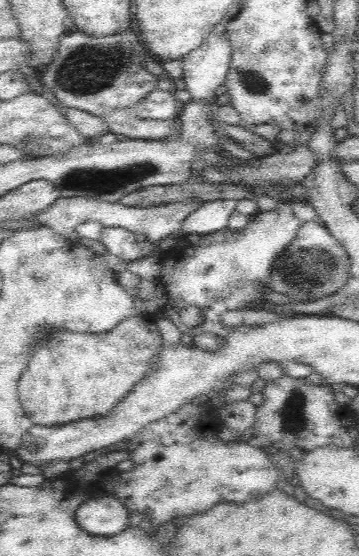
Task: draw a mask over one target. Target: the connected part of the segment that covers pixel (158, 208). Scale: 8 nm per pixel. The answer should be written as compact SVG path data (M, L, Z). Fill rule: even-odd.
M59 196L49 209L43 213L31 216L30 219L38 221L41 224L48 225L57 236L65 238L75 237L75 229L79 223L85 221L100 221L104 227L122 227L127 231L143 233L146 239L151 243L157 243L165 239L171 233L179 233L182 221L197 209L201 203L200 199L187 199L185 203L169 203L169 205L151 205L149 207L129 207L119 202L111 203L99 198L87 196L63 197Z

